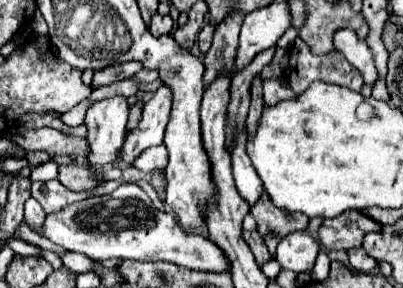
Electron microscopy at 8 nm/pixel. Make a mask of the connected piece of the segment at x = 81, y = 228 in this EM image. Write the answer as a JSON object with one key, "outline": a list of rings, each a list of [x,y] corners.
{"outline":[[[124,184],[110,196],[92,196],[74,202],[56,214],[47,215],[42,234],[54,244],[60,244],[70,252],[86,254],[98,262],[110,258],[132,258],[140,262],[172,262],[202,272],[228,270],[228,260],[214,242],[200,234],[186,234],[172,214],[158,210],[146,192],[134,184]]]}

